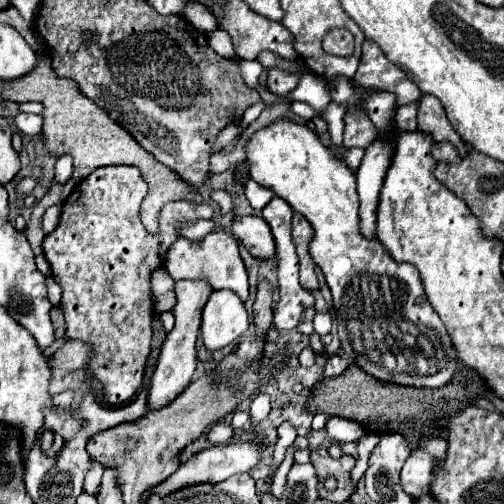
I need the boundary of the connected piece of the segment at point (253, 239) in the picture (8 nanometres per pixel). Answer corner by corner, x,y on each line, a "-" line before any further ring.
238,215
232,221
232,235
244,243
244,247
256,259
274,259
274,237
268,223
256,215

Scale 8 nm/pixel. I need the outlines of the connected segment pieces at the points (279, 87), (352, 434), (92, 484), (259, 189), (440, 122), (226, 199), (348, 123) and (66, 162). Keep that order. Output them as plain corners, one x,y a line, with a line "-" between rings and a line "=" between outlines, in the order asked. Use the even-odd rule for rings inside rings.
270,69
270,75
268,75
268,91
274,93
274,95
286,95
288,91
292,91
298,81
300,81
302,73
296,73
296,75
290,75
282,69
=
330,417
326,423
326,431
328,437
332,439
332,443
354,443
358,441
362,435
366,435
366,429
354,421
346,421
342,417
=
92,461
88,473
86,473
86,479
84,479
84,491
86,493
92,493
94,497
100,493
100,483
102,483
102,473
104,473
104,467
96,461
=
250,179
250,181
246,183
246,197
248,197
250,205
252,205
256,211
262,211
264,205
268,205
268,201
272,201
274,193
=
422,95
418,99
418,115
416,115
416,119
418,119
418,131
432,135
432,139
436,139
438,143
440,141
450,141
450,143
454,143
458,147
458,151
462,155
466,153
464,143
458,137
458,133
452,129
450,121
446,119
444,107
440,105
438,97
=
213,190
211,198
215,200
221,207
222,215
232,211
233,202
231,196
223,190
=
354,107
350,109
350,113
344,115
344,145
348,149
350,147
366,149
370,143
376,141
376,137
378,137
376,127
362,109
=
62,155
56,159
56,183
66,185
72,177
72,157

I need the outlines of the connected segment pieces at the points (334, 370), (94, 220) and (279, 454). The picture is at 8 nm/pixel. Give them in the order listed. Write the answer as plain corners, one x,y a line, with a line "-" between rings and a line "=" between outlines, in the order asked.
332,355
326,359
326,365
324,365
324,377
338,377
344,373
344,369
348,367
346,359
340,357
340,355
=
98,167
80,185
76,185
76,189
64,201
58,227
44,239
44,255
52,267
52,277
62,287
60,309
66,321
66,337
90,345
90,371
102,383
104,401
112,407
132,401
142,391
142,377
152,341
152,271
164,263
168,247
178,239
178,225
182,221
212,217
212,207
208,203
170,201
160,211
160,231
150,235
140,221
140,203
146,193
148,183
142,179
136,167
=
282,423
280,427
278,427
278,441
276,441
276,447
274,447
274,461
272,461
270,475
268,475
270,481
274,479
274,475
276,475
278,467
280,467
280,463
284,461
284,453
286,453
286,449
294,443
294,439
296,439
296,429
294,429
290,423

